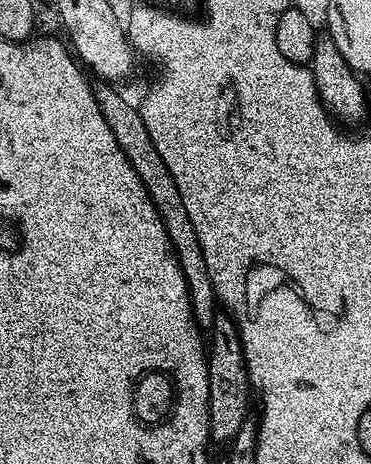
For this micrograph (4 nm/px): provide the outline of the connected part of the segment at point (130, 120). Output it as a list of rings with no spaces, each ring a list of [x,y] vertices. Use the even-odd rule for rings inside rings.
[[[104,84],[94,88],[94,96],[100,106],[100,112],[104,115],[104,120],[108,123],[108,128],[112,136],[116,138],[117,145],[123,150],[129,164],[136,170],[137,176],[148,190],[149,198],[153,202],[158,216],[165,227],[169,240],[173,244],[174,253],[180,262],[181,272],[184,274],[186,285],[189,290],[190,305],[193,310],[193,318],[197,322],[199,329],[213,329],[215,318],[218,315],[218,299],[214,293],[214,283],[208,268],[205,265],[204,254],[199,246],[199,238],[196,235],[195,226],[192,225],[187,210],[184,207],[184,200],[180,198],[180,190],[176,187],[176,182],[172,179],[172,174],[168,171],[168,166],[157,153],[151,135],[148,134],[146,125],[139,107],[129,104],[129,102],[111,85]]]

